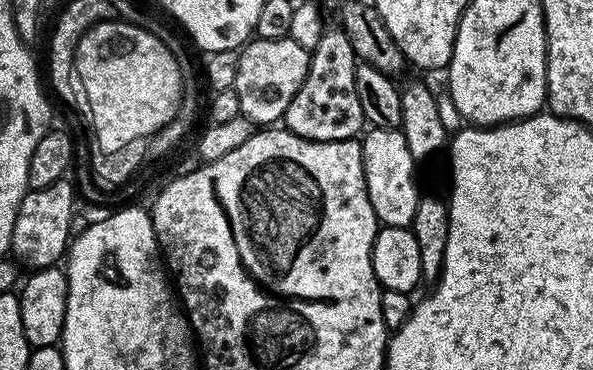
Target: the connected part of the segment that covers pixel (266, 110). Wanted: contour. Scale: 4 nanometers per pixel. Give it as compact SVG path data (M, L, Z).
M252 39L239 52L237 82L234 89L237 94L239 111L248 116L257 126L271 126L282 121L289 102L301 90L311 65L312 53L302 48L296 40Z

